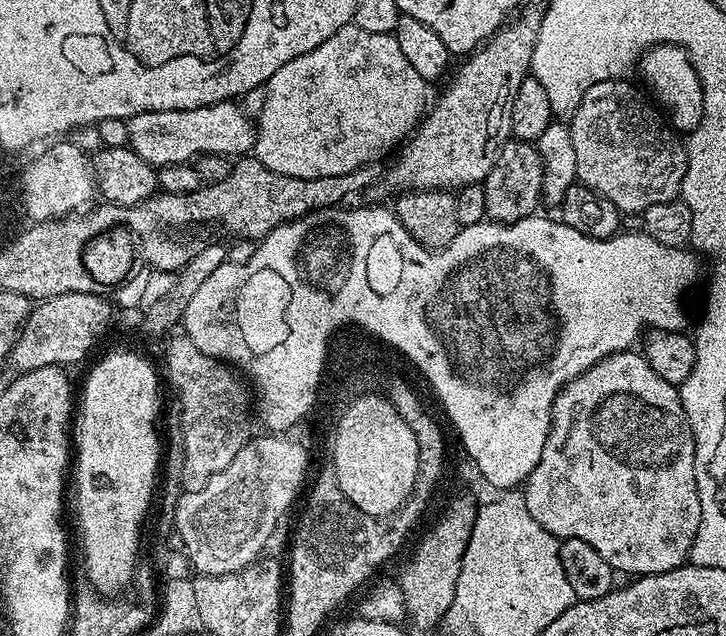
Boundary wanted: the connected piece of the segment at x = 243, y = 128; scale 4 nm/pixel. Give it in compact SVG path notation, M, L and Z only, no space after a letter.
M224 101L194 110L144 111L126 121L127 145L156 168L189 163L198 156L210 153L245 155L255 147L256 129L253 119L249 119L237 106L233 101Z

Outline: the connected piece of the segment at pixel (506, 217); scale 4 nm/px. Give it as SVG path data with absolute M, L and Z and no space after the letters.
M509 138L501 146L492 169L483 181L486 217L498 224L513 224L533 215L541 207L543 162L535 143Z

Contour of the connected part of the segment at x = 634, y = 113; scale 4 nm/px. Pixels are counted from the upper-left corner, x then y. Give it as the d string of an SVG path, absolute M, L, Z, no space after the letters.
M621 78L590 86L582 102L578 102L575 114L570 117L570 127L577 158L577 181L602 194L602 198L610 198L610 202L614 202L620 213L641 214L648 206L670 202L679 197L682 178L688 169L688 150L681 141L680 144L676 141L677 133L669 127L665 117L649 103L645 93L639 87L636 89L634 85L627 84L628 82Z

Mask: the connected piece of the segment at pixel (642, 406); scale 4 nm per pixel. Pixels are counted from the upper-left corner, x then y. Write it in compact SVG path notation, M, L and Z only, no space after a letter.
M636 350L613 352L611 356L598 361L589 372L583 372L581 376L565 384L552 404L552 428L548 431L540 461L534 466L523 485L522 495L526 502L526 510L530 510L538 526L542 526L560 540L582 538L582 542L594 546L594 550L598 550L598 554L602 554L602 558L606 558L606 562L610 562L610 566L617 573L629 572L627 575L635 578L662 574L684 567L692 555L692 543L700 525L702 506L698 502L698 486L694 478L694 438L686 414L682 410L677 385L666 382L666 378L659 376L649 366L647 359Z

